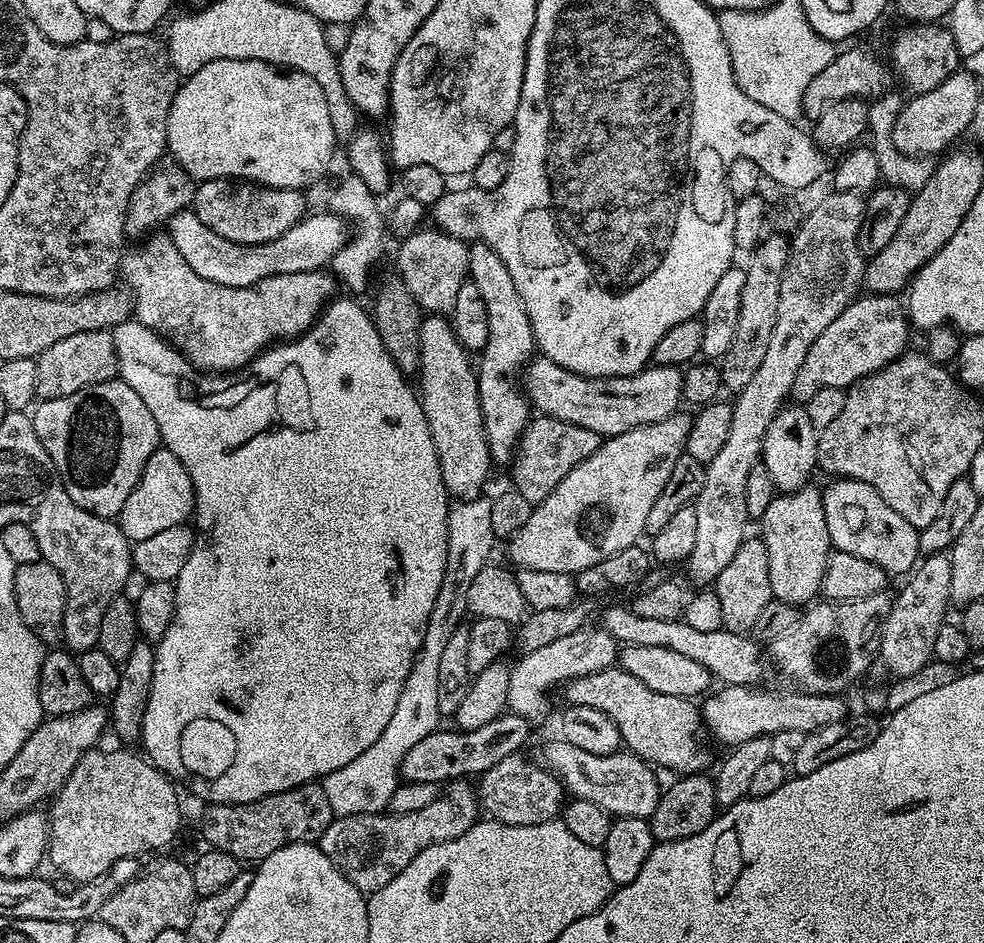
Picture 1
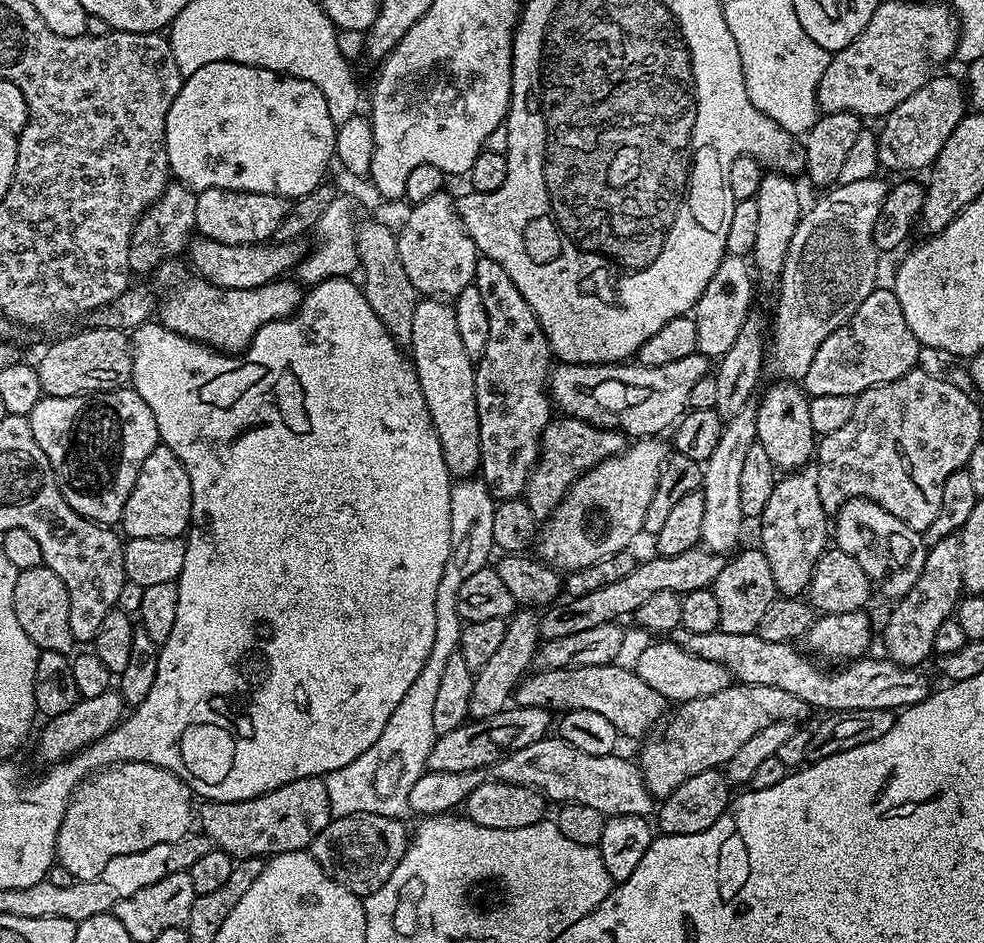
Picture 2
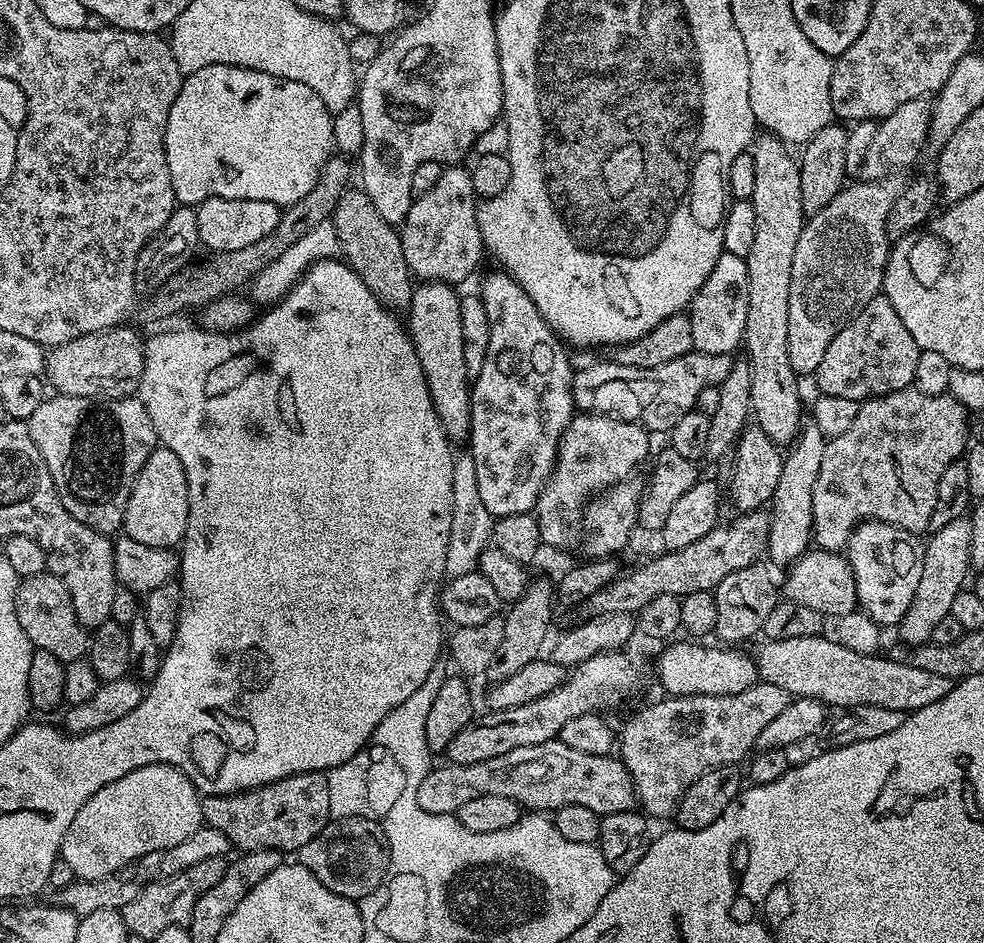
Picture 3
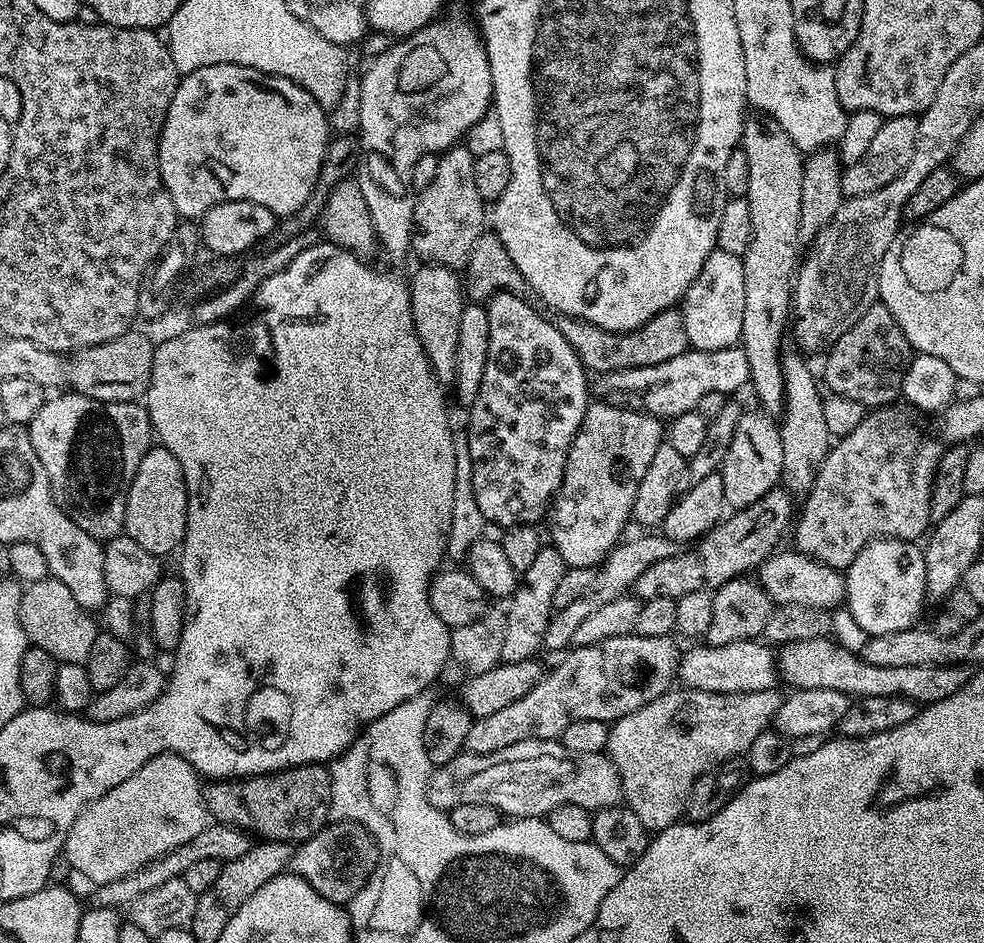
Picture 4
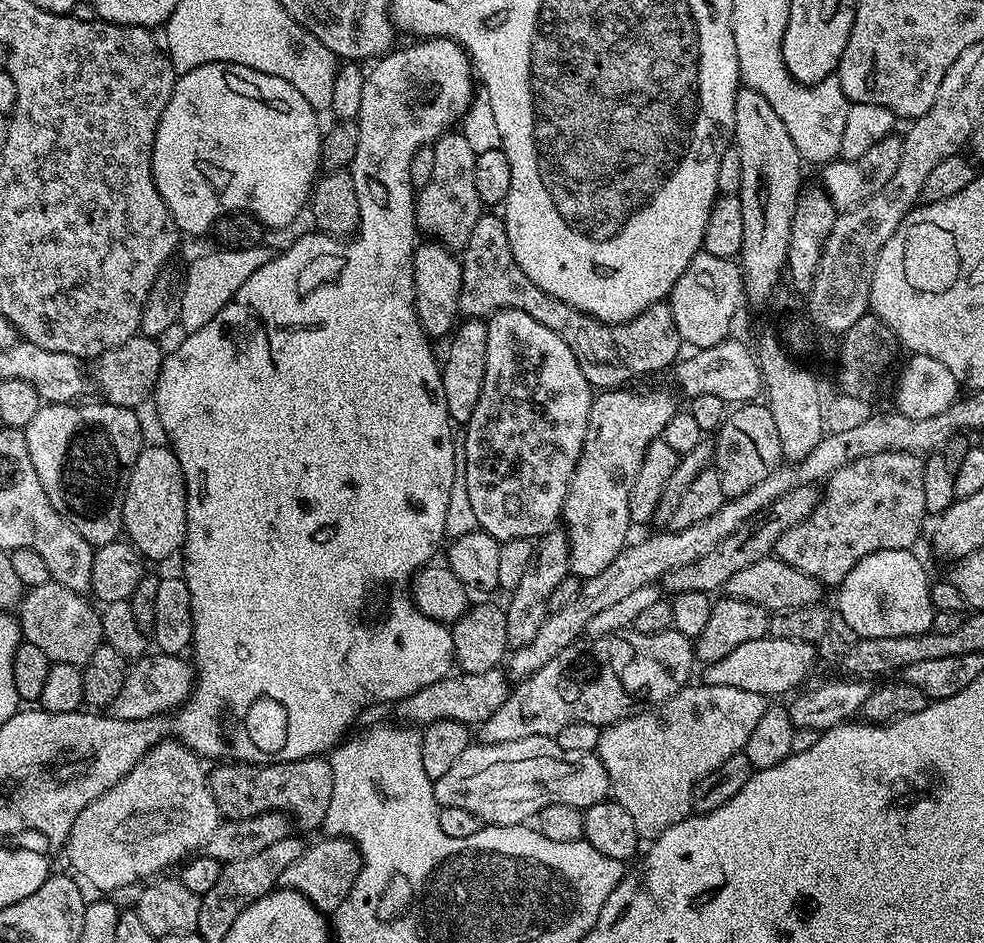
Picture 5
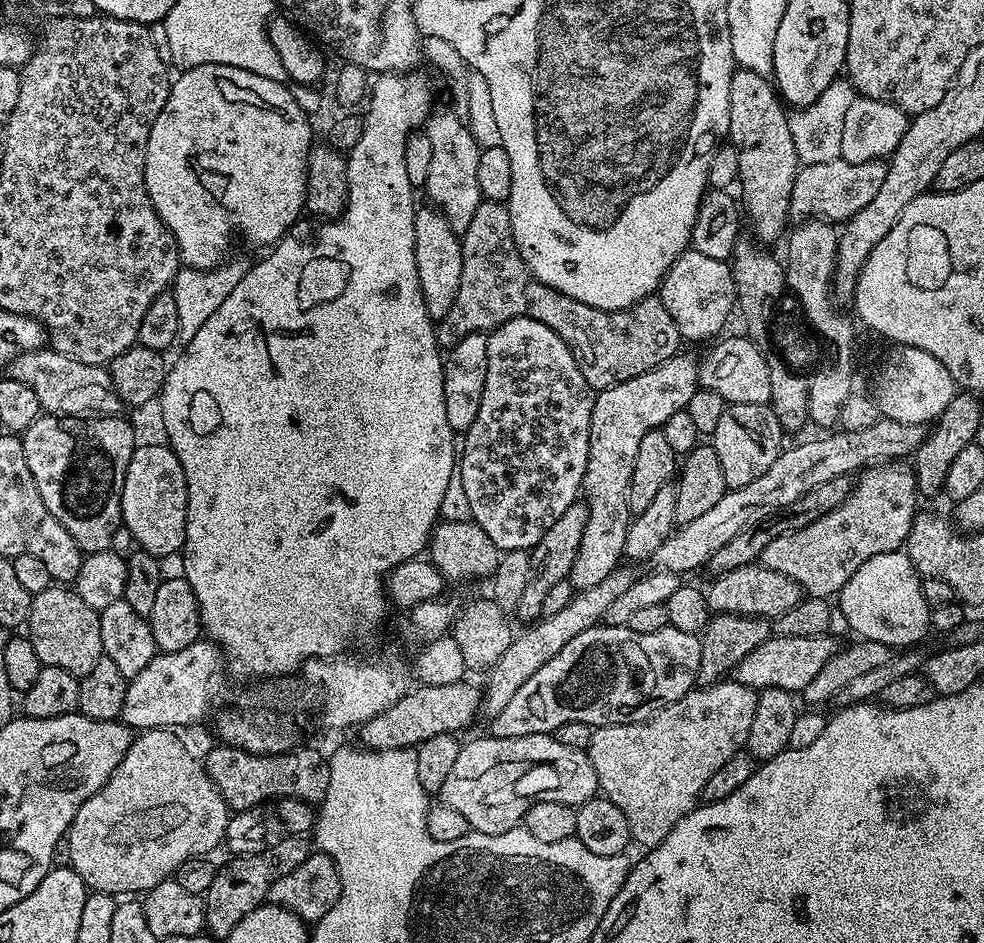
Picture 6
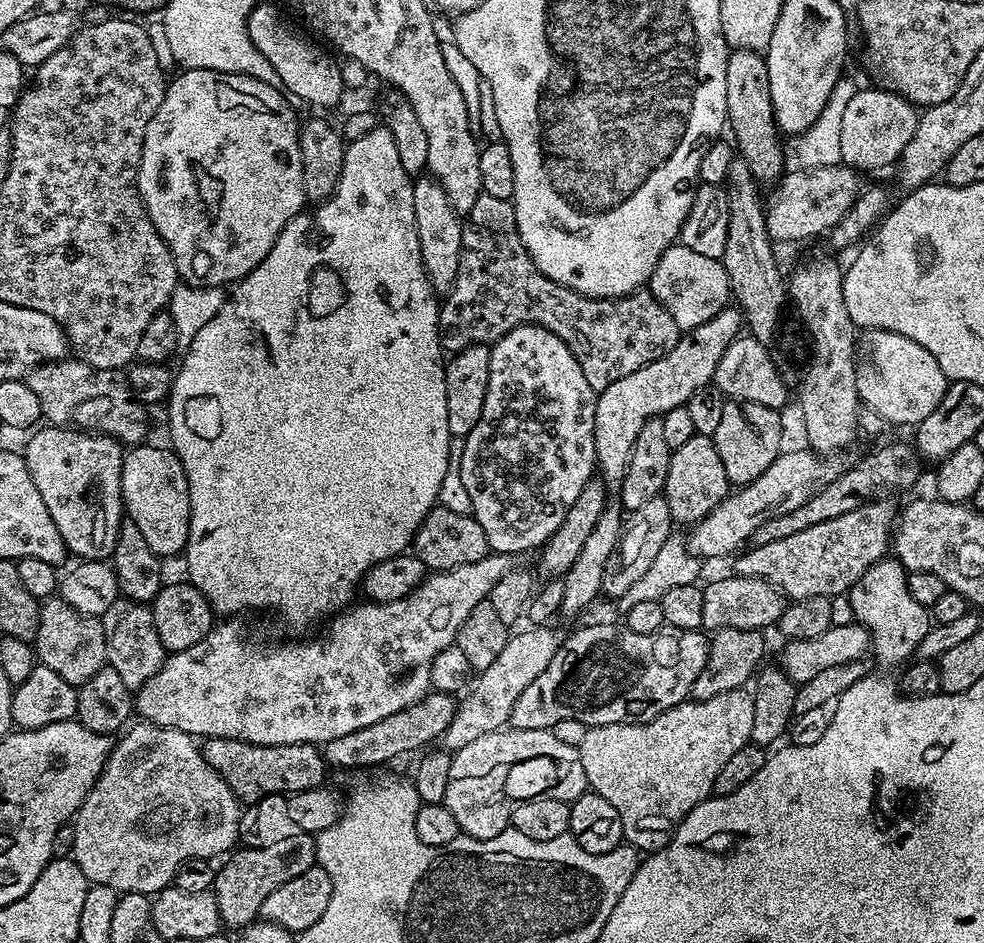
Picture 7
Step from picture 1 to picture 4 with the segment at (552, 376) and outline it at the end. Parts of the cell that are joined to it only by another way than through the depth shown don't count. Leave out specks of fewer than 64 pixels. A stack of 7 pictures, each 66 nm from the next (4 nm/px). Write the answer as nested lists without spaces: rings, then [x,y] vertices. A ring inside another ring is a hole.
[[[737,346],[726,350],[698,350],[689,348],[687,352],[678,354],[678,358],[670,358],[670,362],[658,362],[658,366],[642,366],[630,370],[617,372],[601,372],[591,381],[590,388],[596,392],[601,401],[610,404],[619,404],[626,408],[635,408],[648,412],[651,416],[659,416],[661,421],[673,420],[678,414],[693,411],[698,402],[706,394],[722,394],[727,397],[731,392],[736,392],[740,387],[749,383],[750,362],[746,362],[743,348]]]

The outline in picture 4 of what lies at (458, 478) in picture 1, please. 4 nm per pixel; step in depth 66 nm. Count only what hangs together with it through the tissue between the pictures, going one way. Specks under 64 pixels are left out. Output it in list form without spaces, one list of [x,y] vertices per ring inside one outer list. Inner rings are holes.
[[[427,262],[419,266],[421,268],[410,276],[408,286],[414,326],[418,334],[418,342],[422,342],[422,350],[426,350],[426,358],[430,362],[432,373],[436,375],[441,385],[448,386],[456,378],[458,326],[466,303],[466,293],[457,269]]]

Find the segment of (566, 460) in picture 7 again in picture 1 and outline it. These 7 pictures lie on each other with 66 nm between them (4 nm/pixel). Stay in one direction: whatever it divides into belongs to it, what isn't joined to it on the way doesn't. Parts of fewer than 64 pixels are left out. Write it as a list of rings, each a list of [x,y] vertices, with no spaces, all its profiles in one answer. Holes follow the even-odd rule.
[[[476,242],[469,247],[468,275],[470,283],[478,286],[478,294],[482,294],[482,303],[486,306],[486,318],[490,318],[490,334],[486,338],[484,351],[478,356],[476,377],[486,442],[490,446],[493,465],[508,466],[530,419],[530,405],[520,379],[528,361],[537,351],[536,339],[526,306],[522,302],[522,294],[518,294],[518,286],[514,286],[514,278],[510,278],[506,262],[498,258],[489,244]]]

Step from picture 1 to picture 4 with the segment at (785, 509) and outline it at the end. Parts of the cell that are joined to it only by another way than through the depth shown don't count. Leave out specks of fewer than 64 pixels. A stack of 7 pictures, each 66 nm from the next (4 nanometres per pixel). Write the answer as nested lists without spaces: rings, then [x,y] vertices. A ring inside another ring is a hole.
[[[785,351],[780,357],[784,367],[784,410],[778,420],[782,438],[780,484],[793,494],[806,494],[812,488],[821,462],[828,457],[830,437],[822,415],[821,385],[817,377],[816,380],[812,377],[812,372],[804,361],[807,359],[799,351],[791,351]]]

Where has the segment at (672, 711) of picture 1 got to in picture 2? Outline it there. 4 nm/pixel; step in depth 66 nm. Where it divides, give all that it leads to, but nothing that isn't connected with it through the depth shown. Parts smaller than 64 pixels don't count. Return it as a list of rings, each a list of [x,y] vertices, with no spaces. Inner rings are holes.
[[[613,662],[529,671],[516,687],[515,707],[547,708],[560,714],[570,710],[595,710],[615,726],[621,737],[647,737],[657,727],[656,716],[663,717],[669,711],[670,701],[658,694],[658,690],[650,690],[650,686],[642,682],[635,670],[631,667],[623,668],[622,665]]]

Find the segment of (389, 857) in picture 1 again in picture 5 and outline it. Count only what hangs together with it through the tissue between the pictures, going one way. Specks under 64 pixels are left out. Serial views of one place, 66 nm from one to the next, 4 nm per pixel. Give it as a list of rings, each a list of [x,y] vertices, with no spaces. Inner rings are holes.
[[[328,836],[323,839],[317,844],[309,843],[302,858],[298,858],[298,862],[290,862],[290,866],[282,870],[279,887],[302,894],[319,912],[332,914],[338,906],[342,906],[342,902],[346,902],[360,873],[362,861],[355,840],[347,836]]]

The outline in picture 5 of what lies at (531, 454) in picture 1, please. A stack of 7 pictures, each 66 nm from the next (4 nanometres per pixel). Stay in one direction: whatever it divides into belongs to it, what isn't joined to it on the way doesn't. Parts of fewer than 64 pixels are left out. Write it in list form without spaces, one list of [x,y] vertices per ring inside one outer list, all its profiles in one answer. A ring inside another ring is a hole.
[[[622,387],[600,390],[593,395],[582,454],[564,503],[562,524],[570,546],[568,570],[581,581],[602,574],[626,547],[628,528],[632,524],[628,503],[634,478],[638,478],[646,448],[650,442],[663,437],[666,422],[670,422],[678,410],[675,398],[668,392],[643,396],[640,392],[628,391],[632,390]]]

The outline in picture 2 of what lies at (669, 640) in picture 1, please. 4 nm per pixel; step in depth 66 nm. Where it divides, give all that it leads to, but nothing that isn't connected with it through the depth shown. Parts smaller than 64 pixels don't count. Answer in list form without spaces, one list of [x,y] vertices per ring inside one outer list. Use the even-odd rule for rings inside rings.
[[[679,627],[670,633],[670,639],[690,654],[698,654],[709,662],[718,662],[718,666],[722,666],[733,681],[758,686],[778,686],[778,690],[794,694],[812,710],[825,708],[828,712],[836,712],[832,714],[851,714],[858,710],[883,708],[903,710],[922,702],[930,695],[928,680],[920,670],[895,664],[887,658],[861,658],[835,670],[828,670],[832,672],[823,672],[822,669],[815,668],[811,664],[813,661],[803,651],[800,653],[796,646],[782,642],[766,642],[766,638],[756,635],[755,632],[726,634],[717,630],[710,634],[694,634]]]

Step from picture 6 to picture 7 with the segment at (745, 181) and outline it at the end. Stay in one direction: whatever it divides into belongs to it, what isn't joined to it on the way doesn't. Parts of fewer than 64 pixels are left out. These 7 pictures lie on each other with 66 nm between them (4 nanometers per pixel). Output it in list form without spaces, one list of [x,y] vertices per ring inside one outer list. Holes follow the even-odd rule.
[[[741,48],[729,51],[726,62],[726,110],[730,132],[732,128],[731,139],[757,181],[779,181],[786,168],[784,148],[780,145],[781,130],[774,118],[774,102],[770,102],[768,61],[761,53]]]

